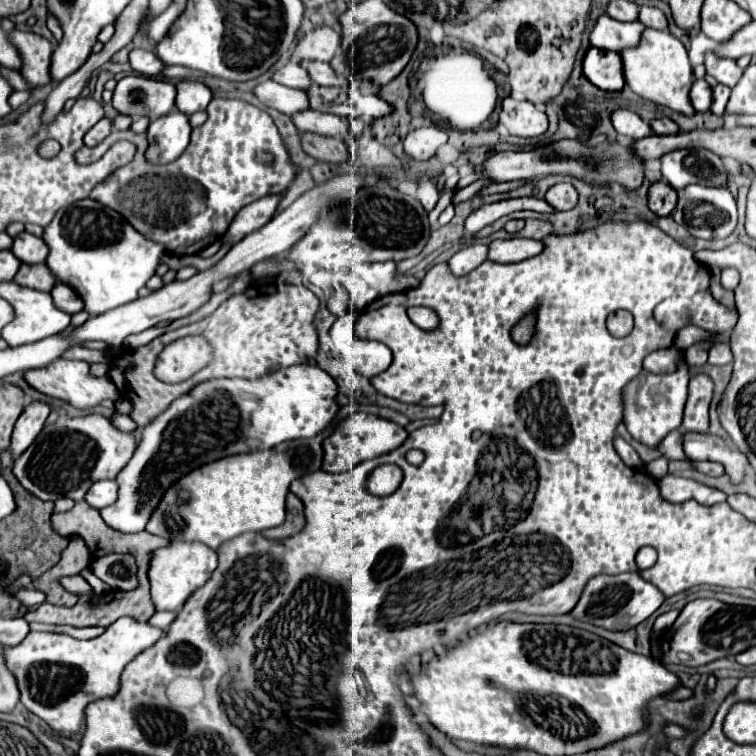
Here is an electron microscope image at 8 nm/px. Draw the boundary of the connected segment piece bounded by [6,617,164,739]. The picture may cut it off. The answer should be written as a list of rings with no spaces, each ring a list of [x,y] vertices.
[[[121,617],[112,623],[100,637],[90,639],[90,641],[80,641],[80,639],[72,639],[70,635],[58,635],[58,633],[30,633],[30,637],[26,637],[26,641],[22,641],[22,645],[16,647],[8,647],[6,649],[6,665],[10,667],[10,671],[14,673],[14,677],[18,679],[18,687],[20,687],[20,701],[24,703],[24,707],[32,713],[36,713],[40,719],[44,719],[50,729],[58,735],[58,737],[68,737],[74,739],[78,737],[82,723],[84,723],[84,711],[92,701],[104,699],[104,697],[112,697],[114,693],[118,693],[118,685],[120,685],[120,675],[124,671],[124,667],[144,649],[152,647],[164,632],[150,625],[148,622],[137,622],[130,617]]]

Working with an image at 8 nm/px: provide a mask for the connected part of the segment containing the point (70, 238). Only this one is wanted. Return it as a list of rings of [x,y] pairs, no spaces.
[[[82,199],[74,205],[60,209],[54,217],[54,221],[44,229],[42,239],[50,247],[50,255],[46,265],[54,273],[58,281],[72,287],[84,301],[84,309],[90,313],[90,317],[96,317],[100,313],[106,313],[114,307],[126,305],[134,299],[138,299],[138,291],[146,287],[148,279],[156,273],[158,265],[166,257],[166,247],[162,243],[156,243],[148,237],[144,237],[140,231],[136,231],[118,211],[94,201],[94,199]]]

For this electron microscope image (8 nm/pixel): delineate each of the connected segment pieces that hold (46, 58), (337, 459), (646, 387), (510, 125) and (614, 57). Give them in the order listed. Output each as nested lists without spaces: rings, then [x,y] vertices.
[[[14,31],[14,45],[22,49],[22,59],[26,61],[26,65],[22,67],[22,75],[32,85],[48,85],[52,81],[52,43],[46,37],[32,31]]]
[[[354,413],[350,419],[346,419],[326,441],[324,441],[324,463],[322,469],[330,473],[330,469],[350,469],[354,463],[362,463],[380,455],[390,453],[392,449],[398,449],[406,441],[408,433],[404,427],[374,417],[366,413]]]
[[[680,363],[678,371],[668,373],[668,375],[652,375],[642,371],[638,375],[638,379],[630,381],[630,387],[624,389],[624,401],[626,401],[626,409],[624,409],[624,425],[628,429],[628,433],[648,445],[648,447],[656,447],[658,441],[680,427],[682,423],[682,411],[684,411],[684,403],[686,403],[686,393],[688,393],[688,365]]]
[[[506,97],[502,101],[500,123],[516,137],[540,137],[548,131],[548,117],[544,111],[536,109],[530,101],[516,101]]]
[[[590,47],[584,57],[584,75],[602,91],[622,91],[626,85],[622,57],[614,51]]]

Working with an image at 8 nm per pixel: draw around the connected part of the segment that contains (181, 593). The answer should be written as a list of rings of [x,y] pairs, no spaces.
[[[174,541],[172,545],[158,549],[158,553],[154,553],[154,559],[150,561],[150,573],[148,573],[156,609],[178,611],[188,601],[188,597],[210,579],[216,565],[218,565],[218,553],[196,541],[194,543]]]

